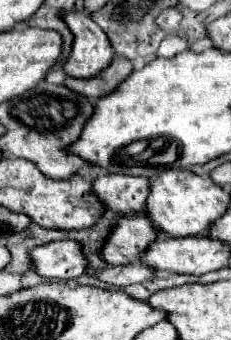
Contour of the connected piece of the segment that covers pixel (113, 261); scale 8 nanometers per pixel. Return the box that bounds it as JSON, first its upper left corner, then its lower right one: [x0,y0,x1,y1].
[101,216,159,266]

